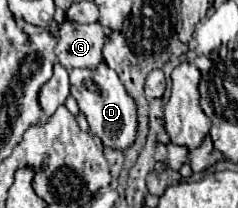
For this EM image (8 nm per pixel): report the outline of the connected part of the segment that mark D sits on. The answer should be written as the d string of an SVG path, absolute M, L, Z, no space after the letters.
M104 62L98 68L74 68L70 72L70 94L78 100L80 112L86 116L90 132L102 140L104 146L114 150L126 150L134 144L138 134L138 114L136 102L126 92L118 74L110 70Z

